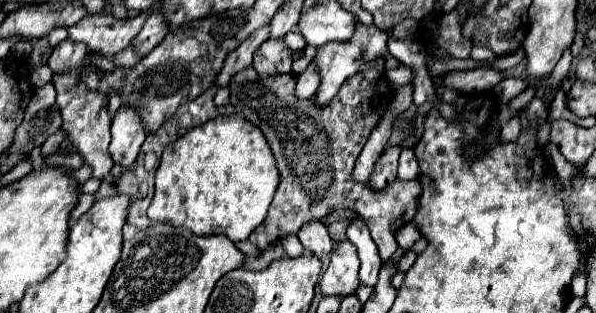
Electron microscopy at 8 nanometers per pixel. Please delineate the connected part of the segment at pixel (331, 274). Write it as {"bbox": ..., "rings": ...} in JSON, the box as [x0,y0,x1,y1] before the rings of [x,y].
{"bbox":[320,240,358,294],"rings":[[[350,240],[338,242],[336,250],[332,252],[330,266],[320,280],[322,294],[354,294],[358,288],[358,254]]]}

